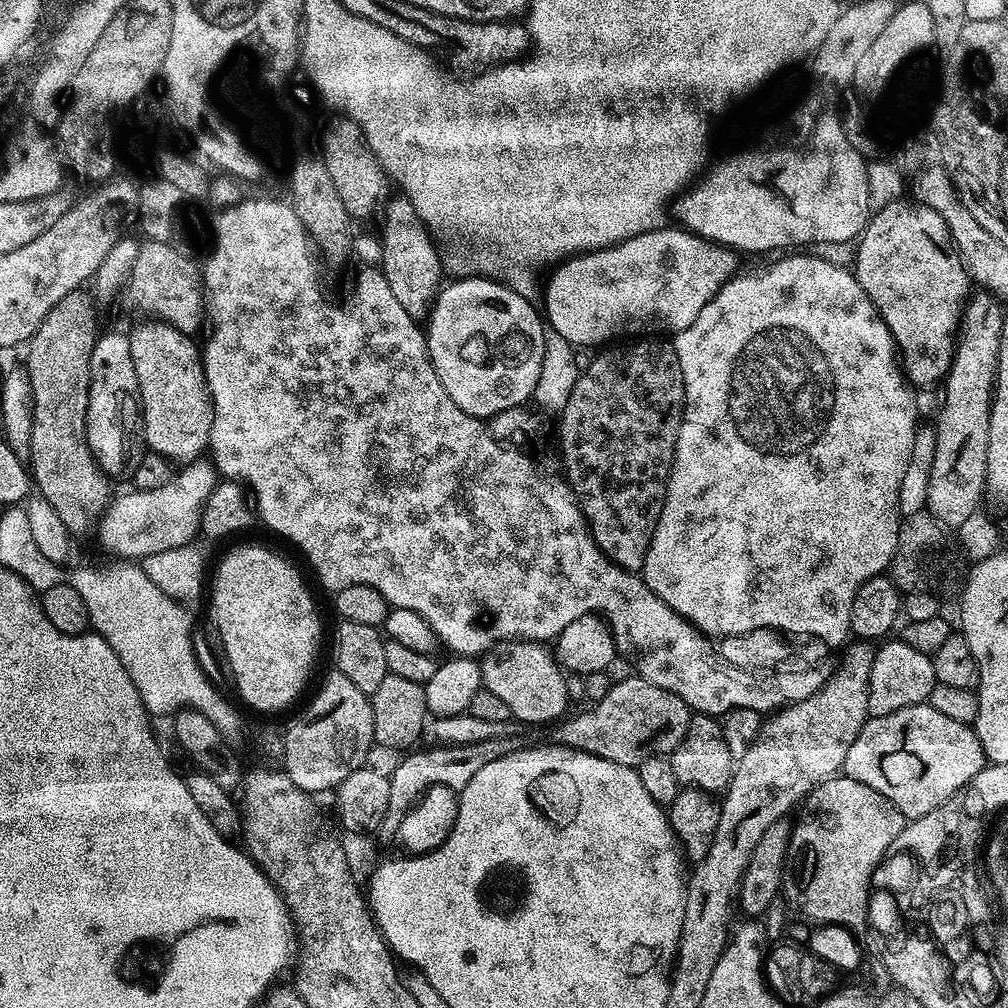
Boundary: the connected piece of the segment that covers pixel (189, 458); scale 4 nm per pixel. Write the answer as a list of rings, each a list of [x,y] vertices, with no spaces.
[[[140,322],[128,336],[138,378],[145,445],[176,466],[199,461],[210,438],[212,399],[204,381],[201,351],[192,345],[192,340],[191,335],[178,331],[173,324],[159,322]]]

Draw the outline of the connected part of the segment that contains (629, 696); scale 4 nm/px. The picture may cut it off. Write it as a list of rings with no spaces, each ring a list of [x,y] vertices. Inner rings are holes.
[[[628,674],[625,680],[617,679],[606,698],[595,701],[588,707],[592,708],[578,713],[577,716],[569,715],[553,723],[547,729],[547,743],[557,748],[573,748],[579,752],[594,754],[598,758],[606,758],[606,762],[618,762],[618,766],[635,769],[639,769],[640,764],[656,756],[671,757],[673,750],[686,738],[686,730],[694,715],[688,704],[678,698],[678,694],[670,694],[670,690],[662,690],[662,686],[654,686],[654,682],[635,674]]]

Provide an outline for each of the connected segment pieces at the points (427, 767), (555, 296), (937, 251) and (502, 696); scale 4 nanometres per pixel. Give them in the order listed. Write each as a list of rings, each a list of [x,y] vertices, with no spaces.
[[[511,734],[500,738],[486,738],[482,742],[470,742],[469,744],[433,745],[424,750],[409,751],[389,773],[390,791],[389,805],[386,808],[386,817],[383,819],[381,831],[397,833],[406,814],[415,805],[418,799],[433,785],[446,786],[453,793],[460,791],[482,770],[489,762],[495,762],[498,758],[506,758],[506,754],[514,754],[522,747],[521,734]]]
[[[675,227],[656,228],[653,232],[638,234],[620,244],[611,244],[609,248],[569,255],[563,262],[557,263],[548,280],[548,289],[544,292],[544,308],[542,304],[547,327],[581,349],[591,344],[607,345],[619,341],[616,340],[619,336],[640,338],[645,334],[675,334],[686,330],[686,326],[690,326],[690,322],[702,314],[702,306],[706,306],[720,287],[737,275],[738,256],[733,249],[712,244],[683,227]]]
[[[908,198],[893,200],[884,209],[871,213],[856,246],[856,281],[860,283],[862,290],[866,290],[882,322],[886,322],[892,340],[896,343],[898,363],[909,385],[917,389],[928,388],[936,383],[939,385],[947,377],[948,368],[952,364],[960,317],[970,294],[968,271],[964,269],[960,255],[952,245],[952,236],[942,222],[942,216],[925,204],[911,204]]]
[[[505,642],[483,653],[480,660],[483,687],[488,688],[490,694],[495,694],[501,702],[506,702],[512,717],[524,726],[548,726],[559,721],[569,711],[569,677],[556,663],[555,655],[544,648],[547,647],[540,642]]]

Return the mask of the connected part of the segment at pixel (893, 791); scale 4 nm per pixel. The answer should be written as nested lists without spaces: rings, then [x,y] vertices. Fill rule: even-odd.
[[[925,702],[868,719],[846,753],[842,772],[870,786],[870,790],[878,790],[878,794],[898,806],[904,817],[916,820],[922,814],[930,814],[930,810],[938,810],[985,763],[975,727],[946,718]]]

